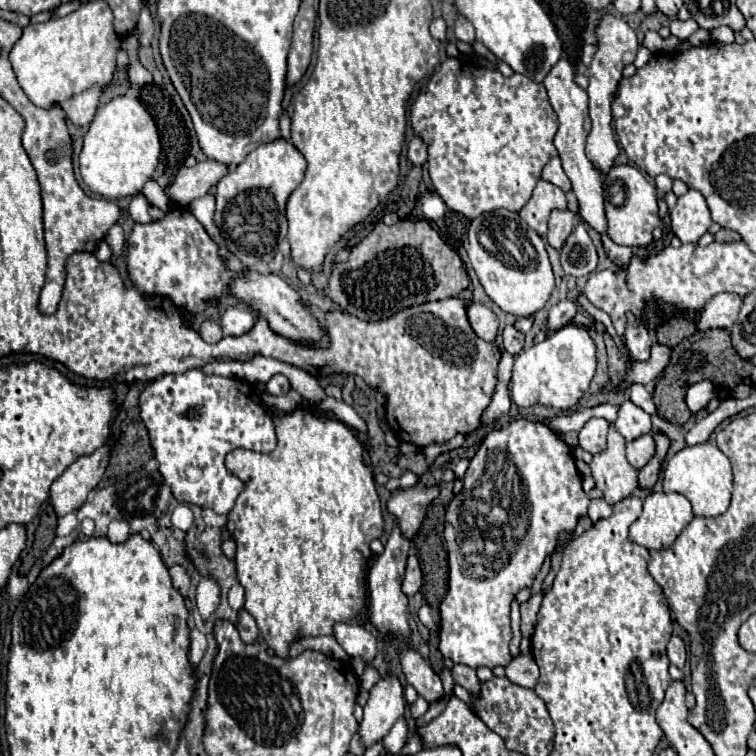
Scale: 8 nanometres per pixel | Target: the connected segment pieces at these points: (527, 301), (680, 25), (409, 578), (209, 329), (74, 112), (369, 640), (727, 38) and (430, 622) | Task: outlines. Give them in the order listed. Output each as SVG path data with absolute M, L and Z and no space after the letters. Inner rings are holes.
M494 210L494 212L484 212L482 216L474 218L470 228L468 228L468 240L470 240L468 258L472 262L472 268L476 270L476 276L478 276L480 284L484 286L484 290L492 298L492 302L496 302L504 312L510 312L510 314L514 314L518 318L536 314L548 302L548 298L552 294L552 288L554 288L554 274L552 274L552 266L550 266L548 254L544 250L544 242L534 230L530 230L528 226L524 228L524 226L526 224L522 222L522 218L518 214L514 214L510 210ZM512 220L514 220L518 230L524 230L524 236L536 248L536 258L526 268L512 266L514 258L500 244L504 238L512 240L512 236L510 236Z
M672 18L670 20L670 32L672 32L672 36L676 36L676 38L680 38L680 40L686 40L692 32L696 32L698 30L698 24L692 20L692 18L688 18L688 20L678 20L678 18Z
M416 556L408 558L408 566L406 566L406 576L404 576L404 584L402 584L402 592L406 596L412 596L420 590L422 586L422 570L420 570L420 562Z
M204 320L204 322L202 322L202 326L200 326L200 336L202 336L204 342L210 342L210 344L214 344L214 342L218 342L218 340L224 338L222 328L220 328L214 320Z
M94 86L94 88L88 88L86 92L70 98L70 100L62 102L60 108L66 114L66 120L70 120L74 126L88 126L96 114L98 98L100 98L102 90L104 88Z
M336 624L334 626L334 638L338 644L346 650L348 656L352 658L362 658L366 664L370 664L376 656L376 638L358 624Z
M720 26L720 28L714 28L712 30L712 38L716 42L724 42L724 44L730 44L734 40L734 30L728 28L728 26Z
M424 604L424 606L420 608L418 618L420 618L420 622L422 622L426 628L430 628L430 630L436 630L436 628L440 626L440 612L434 610L434 608L430 608L428 604Z

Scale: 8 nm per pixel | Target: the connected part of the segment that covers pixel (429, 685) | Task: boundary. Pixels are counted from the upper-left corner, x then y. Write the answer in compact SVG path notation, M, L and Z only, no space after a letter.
M412 648L404 650L400 654L400 662L402 662L402 670L404 670L408 684L412 684L424 700L434 702L444 696L440 676L430 668L430 664L416 650Z

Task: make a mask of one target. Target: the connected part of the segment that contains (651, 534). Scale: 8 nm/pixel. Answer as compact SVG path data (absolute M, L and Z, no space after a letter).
M652 492L644 500L642 516L630 526L630 542L648 550L670 548L692 518L692 504L686 496Z

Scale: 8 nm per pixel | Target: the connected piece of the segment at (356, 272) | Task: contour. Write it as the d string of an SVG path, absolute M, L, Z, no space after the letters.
M402 220L396 226L386 226L384 222L376 224L376 228L352 248L346 262L336 264L330 276L328 296L348 314L374 322L394 316L400 310L410 306L418 306L430 300L444 300L450 296L458 296L464 288L468 288L470 280L464 270L460 256L438 236L436 230L428 224L428 220Z

